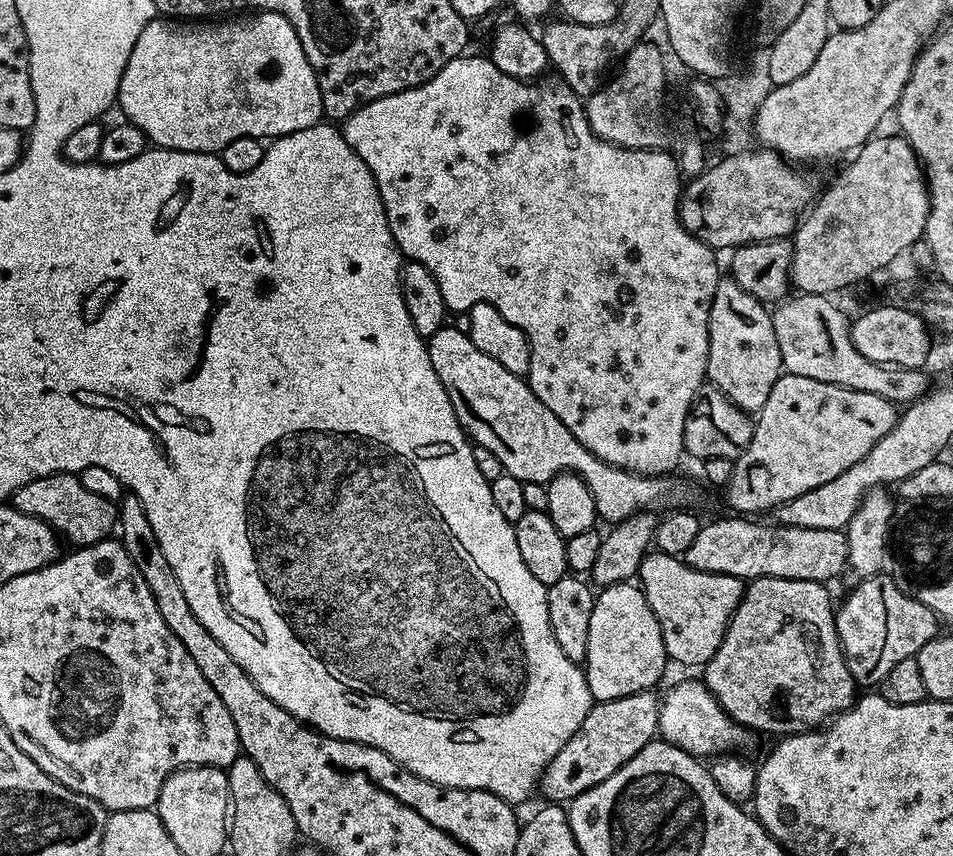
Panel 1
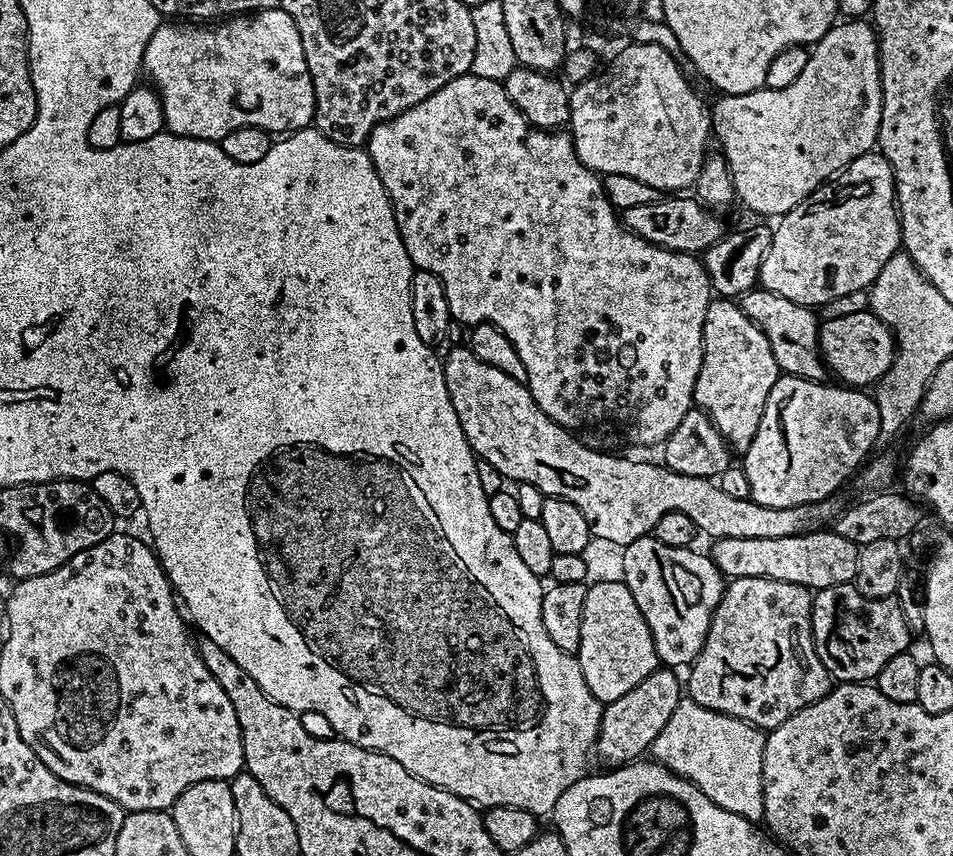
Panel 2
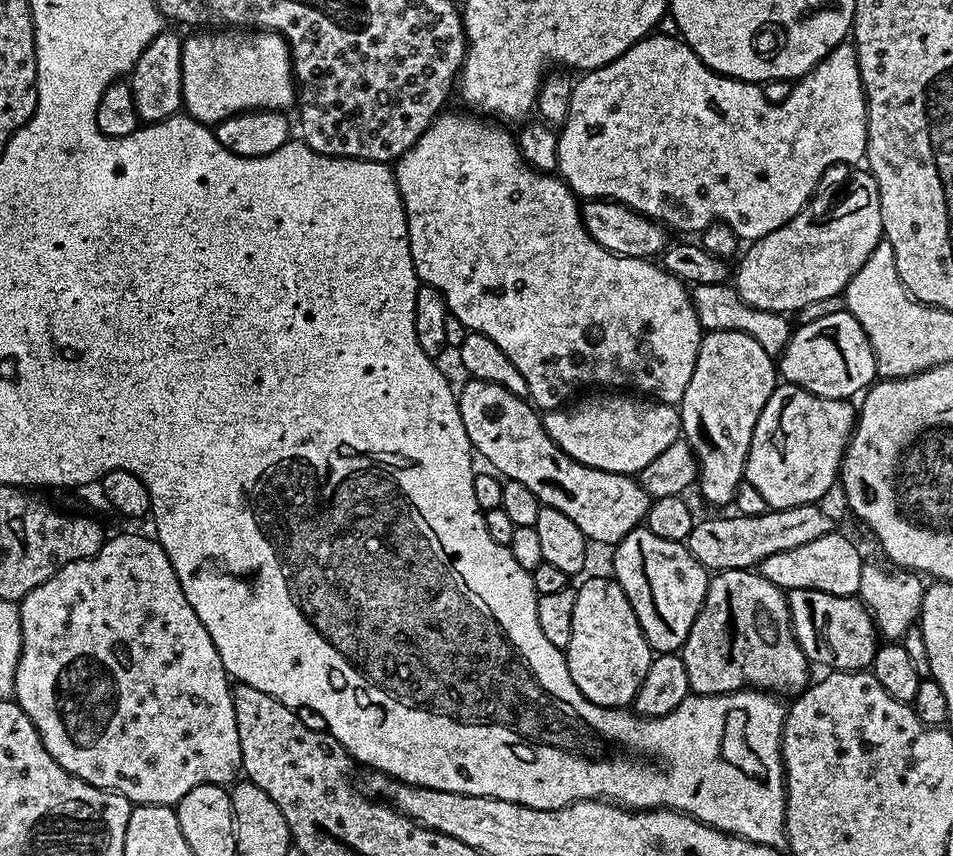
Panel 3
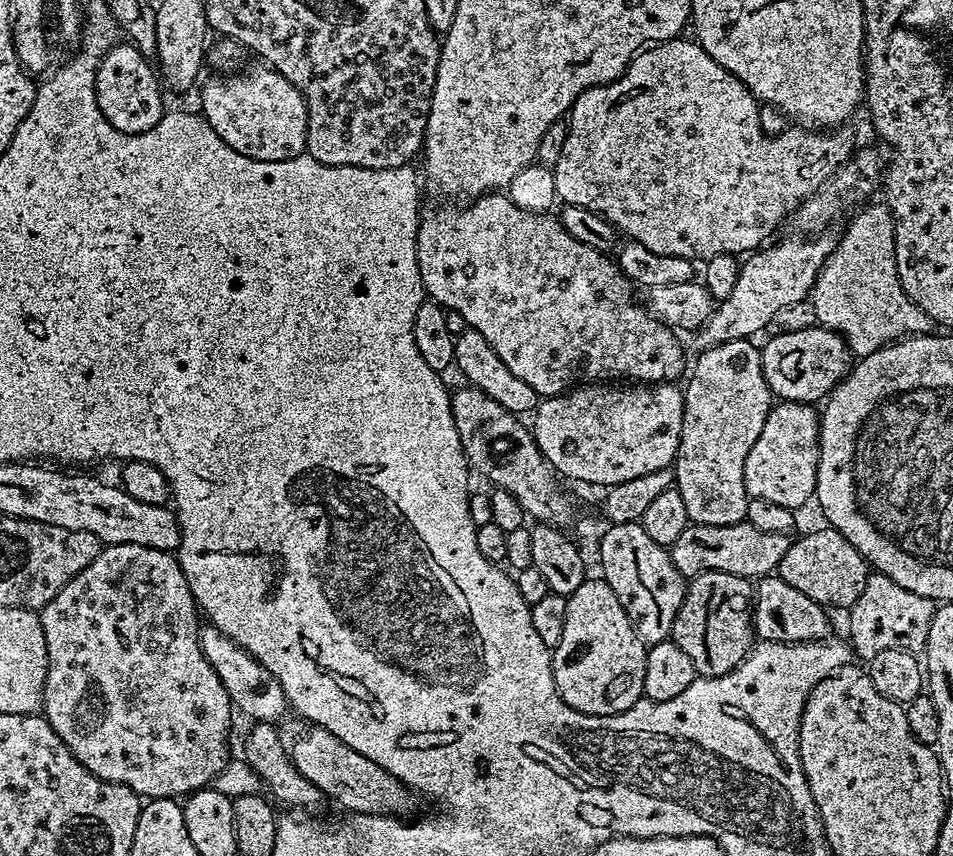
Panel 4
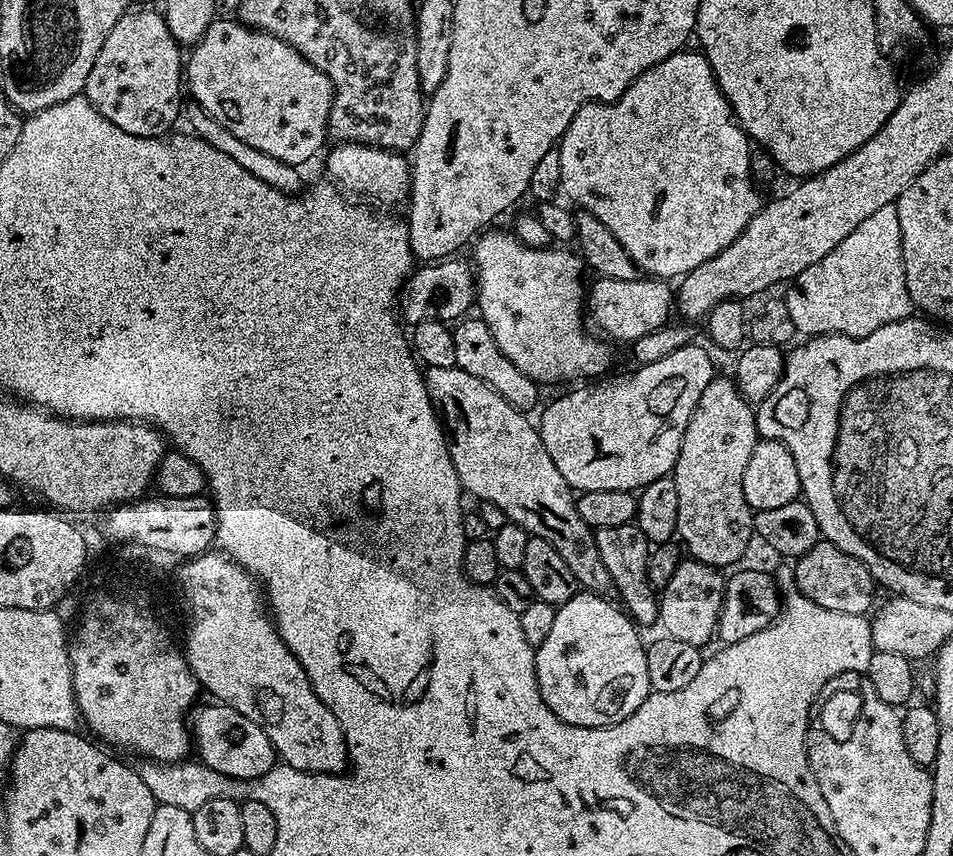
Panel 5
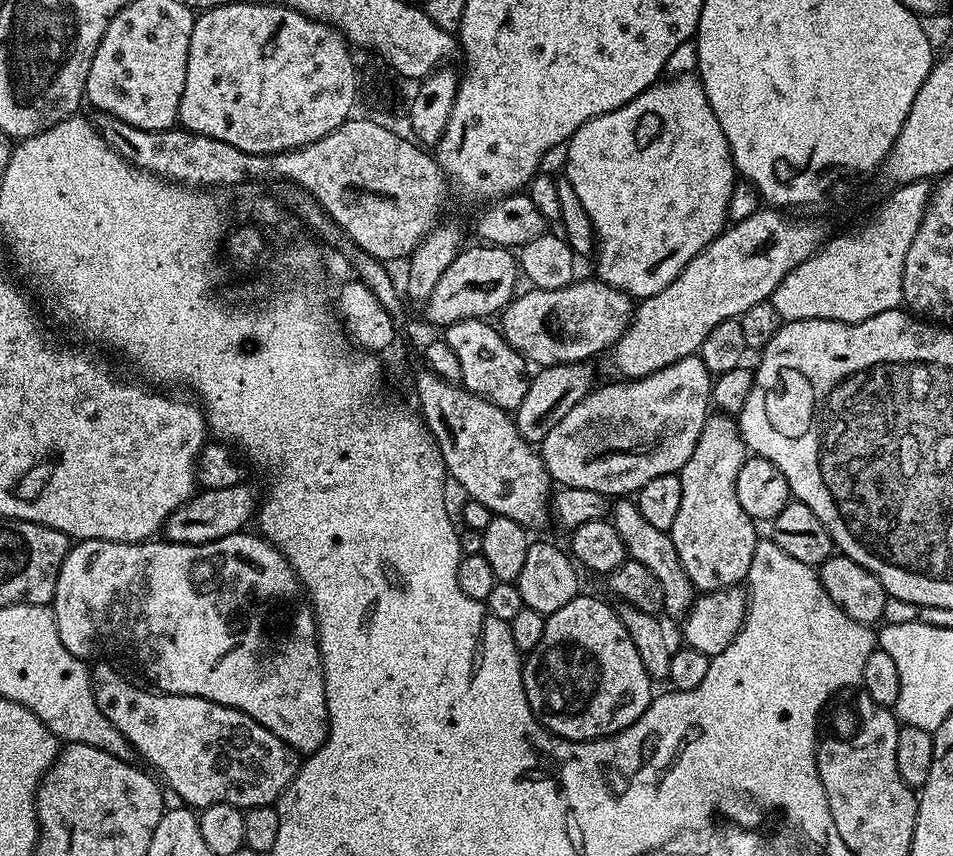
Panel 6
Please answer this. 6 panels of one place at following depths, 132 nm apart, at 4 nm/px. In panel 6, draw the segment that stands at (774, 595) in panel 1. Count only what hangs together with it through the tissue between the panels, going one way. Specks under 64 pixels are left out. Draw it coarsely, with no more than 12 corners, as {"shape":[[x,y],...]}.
{"shape":[[628,498],[610,519],[625,553],[662,586],[663,611],[687,616],[698,593],[671,535]]}

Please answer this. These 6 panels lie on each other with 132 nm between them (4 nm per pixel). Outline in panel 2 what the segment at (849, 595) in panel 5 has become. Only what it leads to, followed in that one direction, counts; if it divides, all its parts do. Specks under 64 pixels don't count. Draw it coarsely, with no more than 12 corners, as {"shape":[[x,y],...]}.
{"shape":[[834,530],[722,538],[728,578],[819,590],[853,583],[860,548]]}

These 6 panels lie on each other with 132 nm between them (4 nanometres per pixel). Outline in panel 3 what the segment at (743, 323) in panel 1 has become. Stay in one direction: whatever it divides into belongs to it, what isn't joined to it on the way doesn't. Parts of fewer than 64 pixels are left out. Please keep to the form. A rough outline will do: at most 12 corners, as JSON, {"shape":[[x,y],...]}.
{"shape":[[705,331],[678,411],[708,504],[731,505],[778,364]]}

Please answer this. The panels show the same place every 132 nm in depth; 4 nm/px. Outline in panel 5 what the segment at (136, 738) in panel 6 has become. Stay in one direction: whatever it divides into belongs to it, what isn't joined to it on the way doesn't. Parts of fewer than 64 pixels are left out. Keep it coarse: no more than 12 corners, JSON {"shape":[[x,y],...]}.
{"shape":[[219,702],[190,720],[199,763],[257,780],[278,764],[264,731]]}

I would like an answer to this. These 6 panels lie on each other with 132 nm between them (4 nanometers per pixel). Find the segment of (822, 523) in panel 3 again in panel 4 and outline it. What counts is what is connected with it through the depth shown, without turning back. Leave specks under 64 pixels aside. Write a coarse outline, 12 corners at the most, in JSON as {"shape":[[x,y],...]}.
{"shape":[[689,523],[670,549],[685,578],[777,571],[790,543],[750,523]]}

